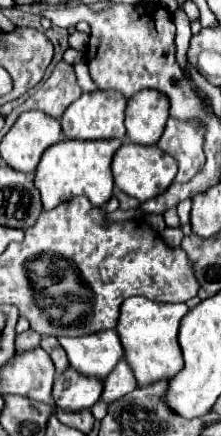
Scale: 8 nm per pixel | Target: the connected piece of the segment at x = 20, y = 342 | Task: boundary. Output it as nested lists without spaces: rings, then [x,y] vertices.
[[[32,329],[16,335],[16,349],[18,351],[28,351],[32,347],[38,347],[38,343],[40,343],[40,335],[36,331],[32,331]]]

